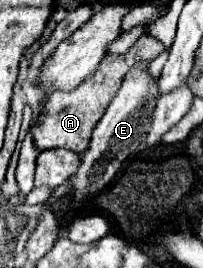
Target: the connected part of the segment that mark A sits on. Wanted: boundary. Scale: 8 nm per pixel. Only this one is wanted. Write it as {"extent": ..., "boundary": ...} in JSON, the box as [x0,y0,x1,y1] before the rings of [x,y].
{"extent":[32,34,166,154],"boundary":[[[144,34],[136,40],[136,44],[126,54],[108,54],[104,58],[104,62],[98,66],[96,74],[92,78],[86,78],[78,88],[74,88],[70,92],[64,92],[64,90],[52,92],[48,98],[48,106],[46,106],[48,114],[44,114],[44,122],[40,122],[40,126],[34,126],[34,130],[32,130],[32,134],[36,138],[36,146],[40,146],[40,150],[68,148],[76,154],[82,154],[88,148],[94,126],[106,112],[110,100],[116,96],[116,92],[118,92],[124,76],[130,72],[130,68],[136,62],[152,62],[164,50],[166,50],[166,46],[160,40],[152,38],[150,34]]]}

